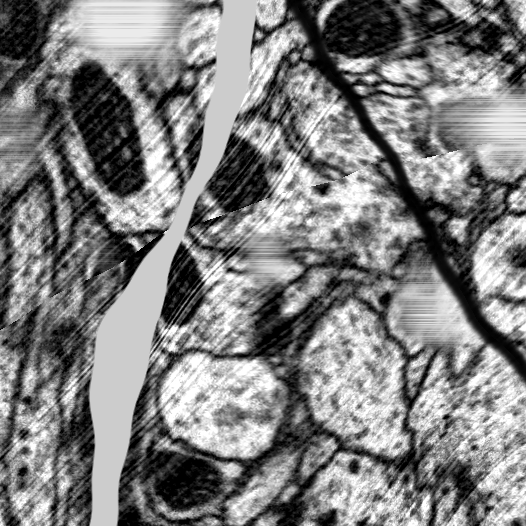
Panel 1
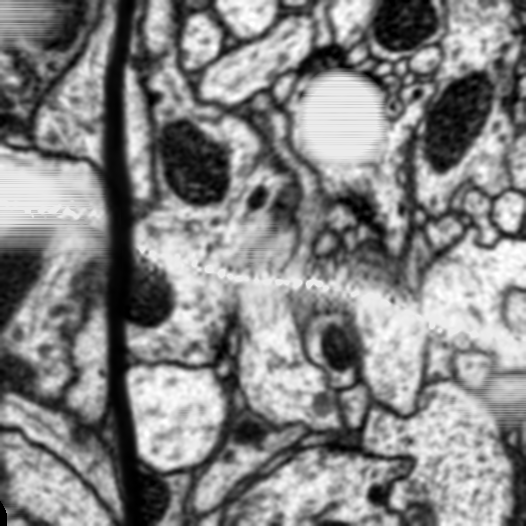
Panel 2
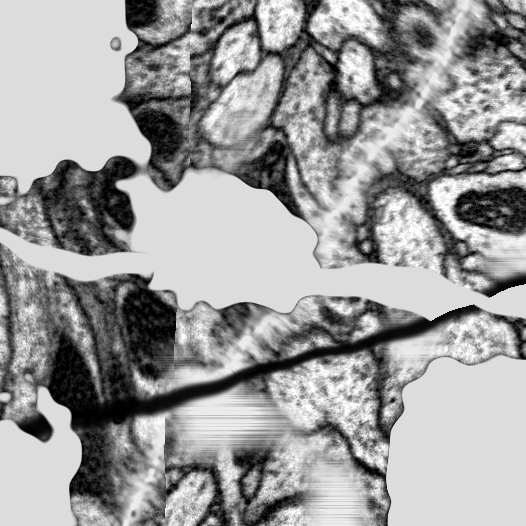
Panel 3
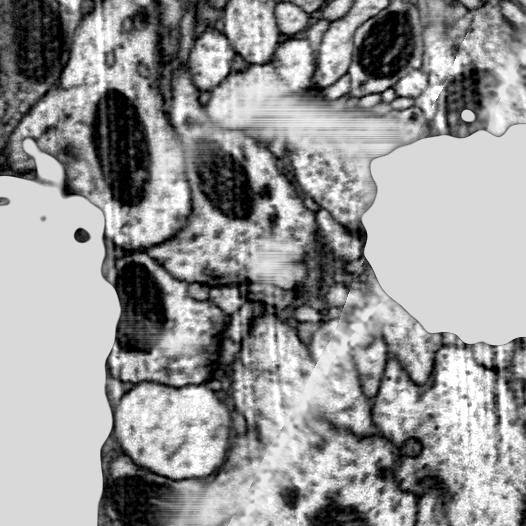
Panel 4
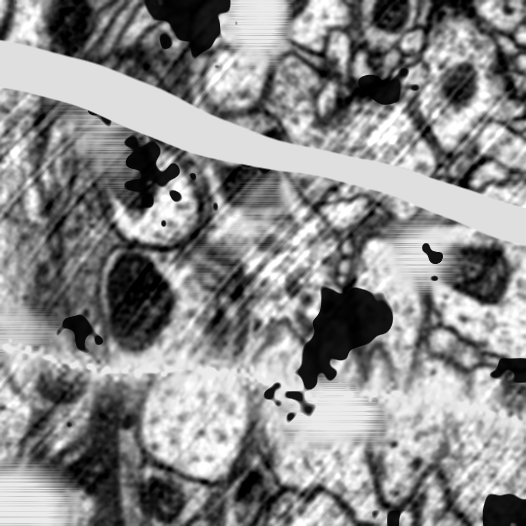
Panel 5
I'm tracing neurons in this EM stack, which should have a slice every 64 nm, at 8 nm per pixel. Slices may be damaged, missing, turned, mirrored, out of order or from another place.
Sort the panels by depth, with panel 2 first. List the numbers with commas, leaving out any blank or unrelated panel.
2, 4, 1, 5, 3

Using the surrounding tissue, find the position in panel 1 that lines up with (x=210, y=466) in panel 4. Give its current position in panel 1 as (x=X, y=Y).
(x=259, y=447)

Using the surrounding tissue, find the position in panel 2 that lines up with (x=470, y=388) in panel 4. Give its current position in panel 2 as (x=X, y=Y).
(x=457, y=409)

